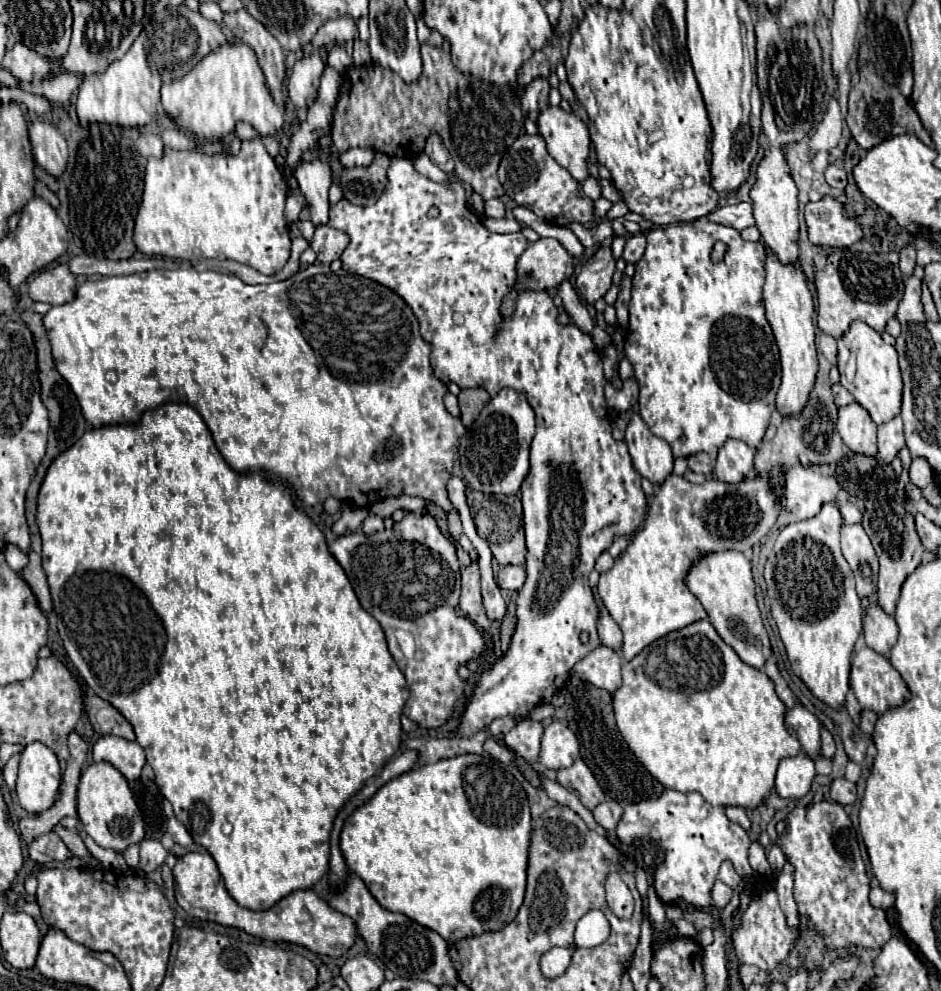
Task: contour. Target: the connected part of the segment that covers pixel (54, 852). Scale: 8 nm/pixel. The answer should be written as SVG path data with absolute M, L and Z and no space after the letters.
M47 832L37 836L33 842L29 842L29 858L35 864L47 864L47 862L55 862L55 860L67 860L71 856L71 852L67 850L67 846L63 844L63 840L55 834L55 832Z

